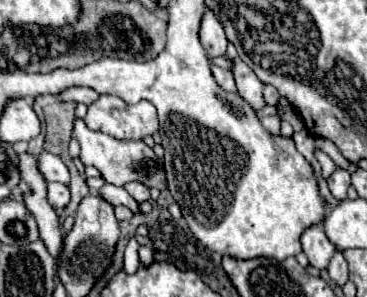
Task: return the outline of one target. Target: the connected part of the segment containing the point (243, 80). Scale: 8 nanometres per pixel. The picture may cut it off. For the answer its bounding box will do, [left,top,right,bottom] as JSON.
[232,58,264,112]

